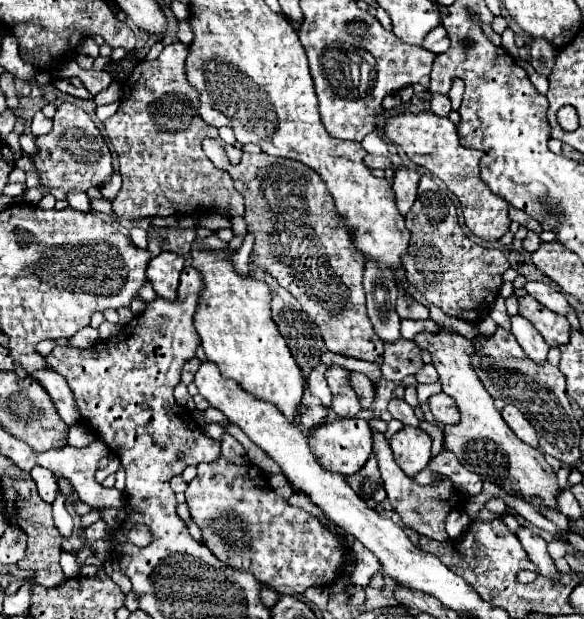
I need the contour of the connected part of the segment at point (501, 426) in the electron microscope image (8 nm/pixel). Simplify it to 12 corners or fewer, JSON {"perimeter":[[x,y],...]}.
{"perimeter":[[446,327],[432,353],[462,411],[444,449],[468,471],[556,509],[544,453],[514,437],[470,365],[474,343]]}

